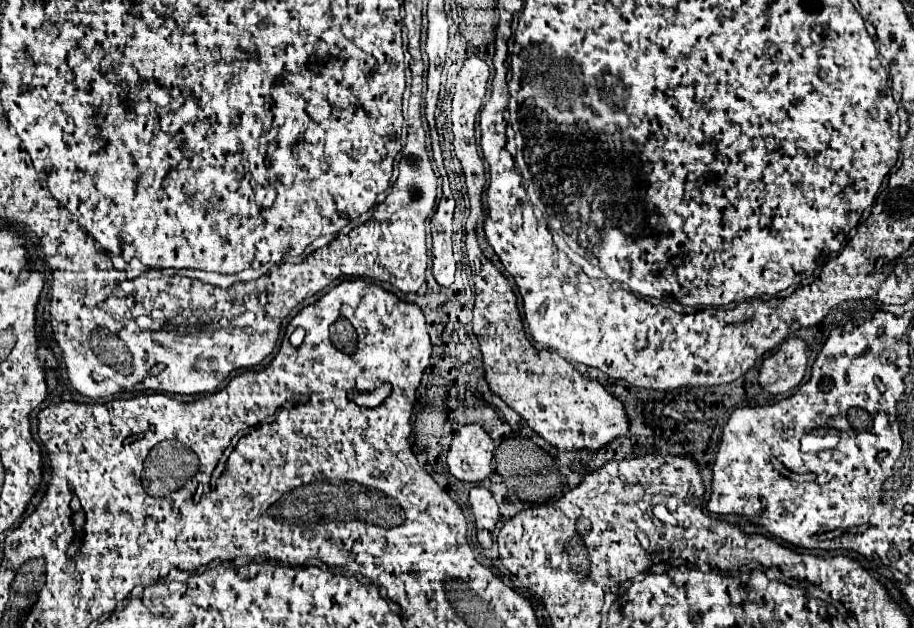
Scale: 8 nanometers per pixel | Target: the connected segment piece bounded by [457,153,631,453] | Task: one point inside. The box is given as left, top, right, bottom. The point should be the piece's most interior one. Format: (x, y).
(571, 412)

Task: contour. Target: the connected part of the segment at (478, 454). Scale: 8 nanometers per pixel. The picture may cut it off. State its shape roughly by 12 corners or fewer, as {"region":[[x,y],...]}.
{"region":[[465,425],[451,441],[449,471],[479,483],[491,473],[493,439]]}

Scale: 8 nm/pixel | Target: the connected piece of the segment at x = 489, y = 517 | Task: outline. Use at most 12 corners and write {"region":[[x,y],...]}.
{"region":[[473,487],[469,503],[477,541],[489,549],[499,509],[485,487]]}

